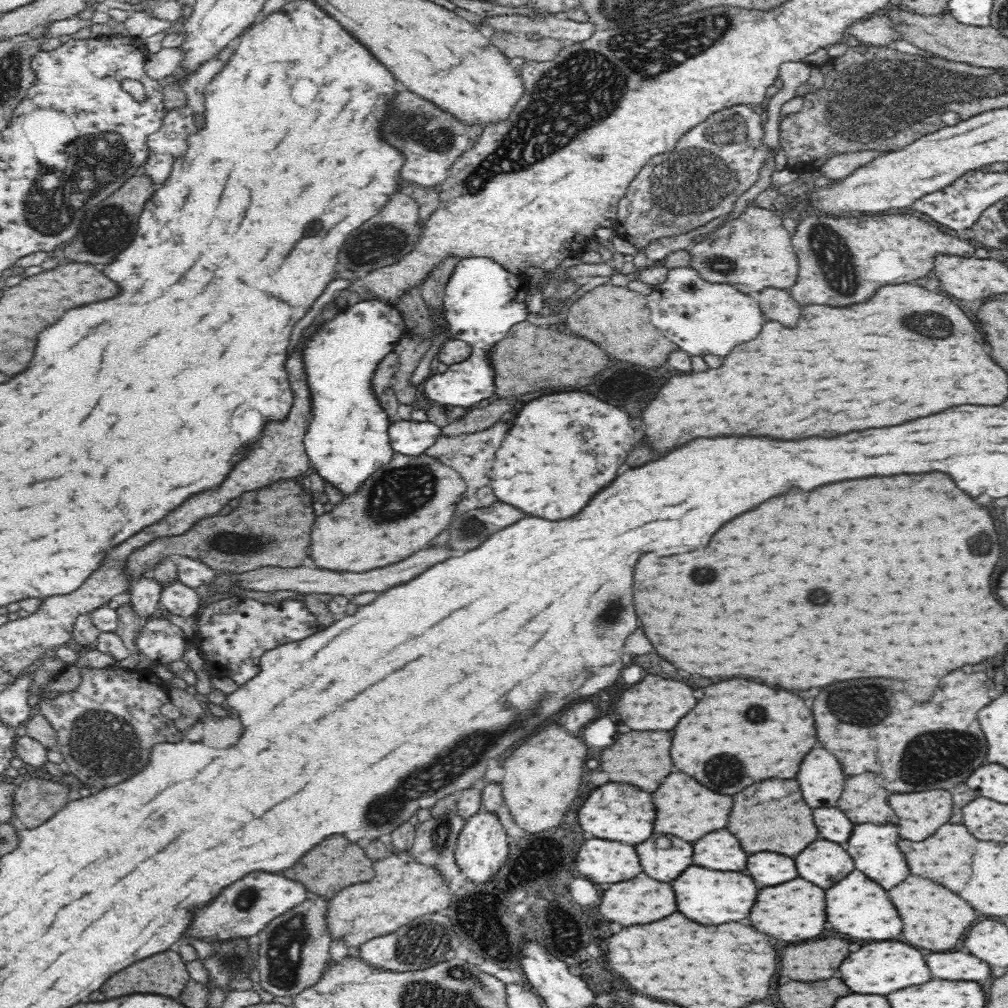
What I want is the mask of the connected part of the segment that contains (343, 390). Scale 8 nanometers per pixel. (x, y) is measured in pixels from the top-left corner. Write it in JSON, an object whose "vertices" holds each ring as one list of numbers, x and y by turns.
{"vertices":[[378,300,362,302,324,324,320,336,316,336,316,340,312,340,312,344,308,346,308,356,304,356,308,364,308,383,312,391,313,418,304,436,303,445,318,476,326,484,332,484,336,490,340,490,342,496,356,494,360,486,364,486,364,482,374,475,378,468,392,461,393,448,389,439,391,423,372,392,370,370,376,366,380,356,394,352,395,344,405,330,406,326,398,309,391,306,388,308]]}

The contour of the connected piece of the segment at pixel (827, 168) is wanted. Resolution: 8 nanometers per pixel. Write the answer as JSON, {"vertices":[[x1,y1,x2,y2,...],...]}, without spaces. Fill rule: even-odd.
{"vertices":[[874,150,865,151,848,151,831,156,825,160,822,166,818,167,819,174,836,180,845,177,849,172,852,172,856,167,867,163,870,159,881,155,882,152]]}

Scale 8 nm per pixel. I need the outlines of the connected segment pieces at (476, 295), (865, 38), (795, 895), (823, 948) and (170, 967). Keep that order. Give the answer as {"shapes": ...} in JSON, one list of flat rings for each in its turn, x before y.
{"shapes":[[[464,258,457,262,446,286,444,318,452,336,466,341,471,346,471,353,442,374,433,371,420,387,422,396,436,405,458,406,466,410,494,396,496,373,492,367,492,350,511,326,527,318,524,296,528,286,530,282,526,277,512,276,487,258]],[[881,13,873,17,854,21,846,30,846,36,854,36,858,41,867,42,870,45,890,45,896,40,902,40,901,36,889,24,887,16]],[[800,878,790,880,788,884,780,884,778,888,762,888,748,914,748,920,758,932,782,942,816,938,824,930,824,890]],[[824,938,792,944,780,954,780,974,792,980,826,980,836,976,840,962,850,954,850,944,840,938]],[[162,952,158,954,158,962,156,958,148,958,140,964,128,966,124,970,120,970,118,974,114,974,112,978,108,978,104,982,104,986,94,992,94,1000,108,1000,108,998,116,998,116,996,124,996,124,994,162,994,162,996,170,996,176,998,182,994,182,990,186,988,191,974,186,968,186,962,182,961,182,957,176,952]]]}

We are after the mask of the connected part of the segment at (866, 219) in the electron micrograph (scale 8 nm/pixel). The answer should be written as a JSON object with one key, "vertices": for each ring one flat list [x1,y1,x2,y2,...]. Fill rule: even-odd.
{"vertices":[[878,213,843,218,828,216,826,220,822,216,808,216,799,221,796,232,792,235,792,244,796,248,799,262,796,288,766,288,755,294,766,318,772,318,774,322,784,322,786,328,796,328,798,320,778,318,798,318,796,302,824,306,860,304,872,298,878,292,878,288,886,284,904,284,928,276,934,270,936,256,975,256,975,245,970,241,944,233,912,214],[822,222,826,226,824,260,814,254,806,254,812,250,812,236,816,236,814,232,822,234]]}

